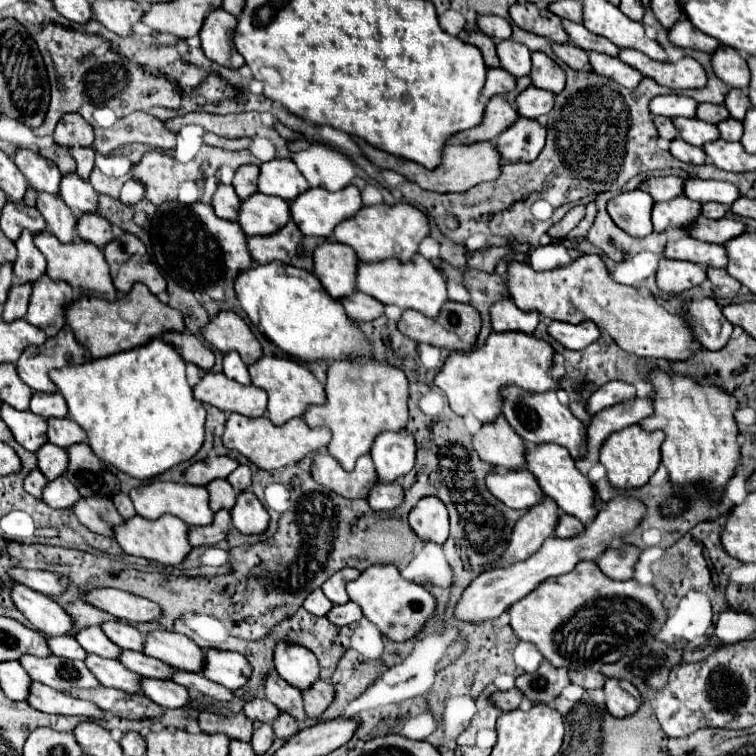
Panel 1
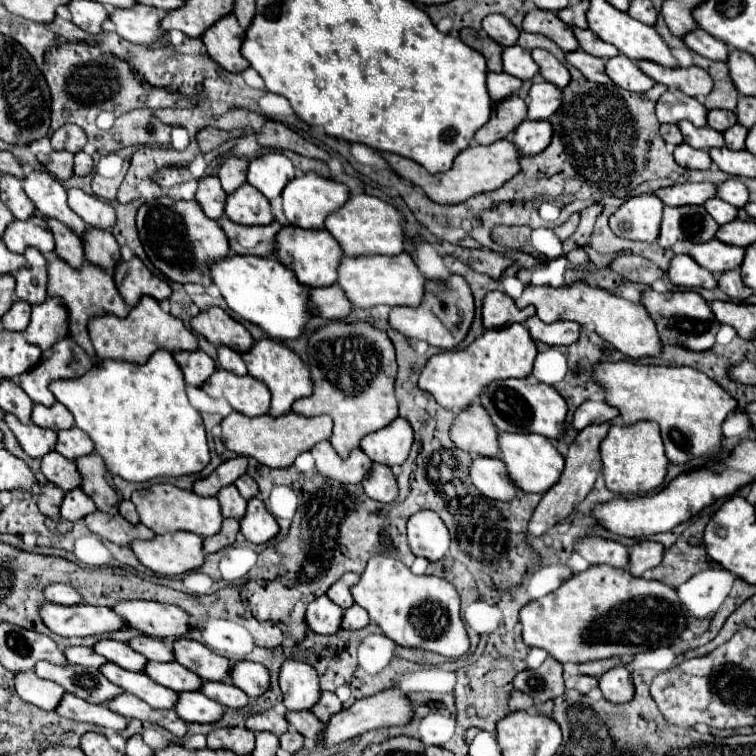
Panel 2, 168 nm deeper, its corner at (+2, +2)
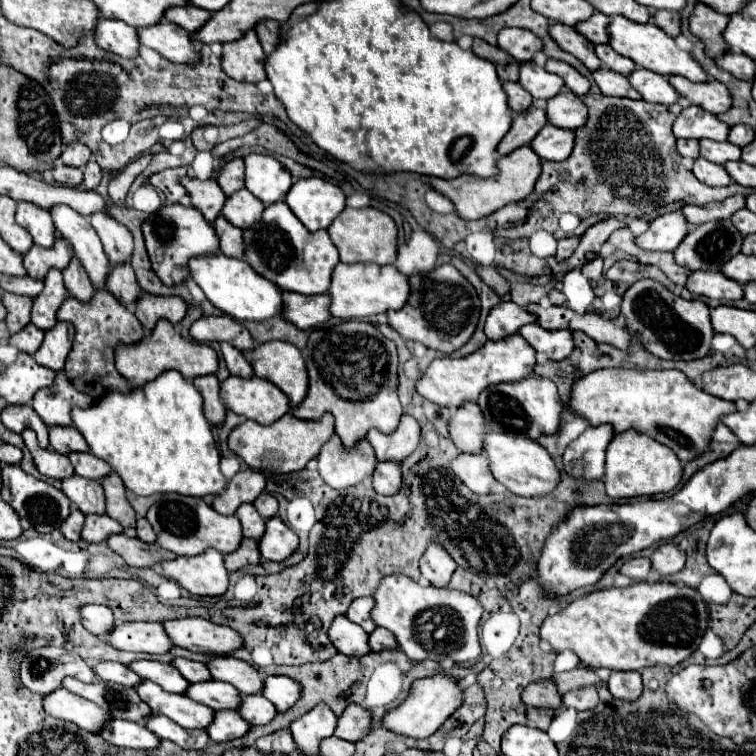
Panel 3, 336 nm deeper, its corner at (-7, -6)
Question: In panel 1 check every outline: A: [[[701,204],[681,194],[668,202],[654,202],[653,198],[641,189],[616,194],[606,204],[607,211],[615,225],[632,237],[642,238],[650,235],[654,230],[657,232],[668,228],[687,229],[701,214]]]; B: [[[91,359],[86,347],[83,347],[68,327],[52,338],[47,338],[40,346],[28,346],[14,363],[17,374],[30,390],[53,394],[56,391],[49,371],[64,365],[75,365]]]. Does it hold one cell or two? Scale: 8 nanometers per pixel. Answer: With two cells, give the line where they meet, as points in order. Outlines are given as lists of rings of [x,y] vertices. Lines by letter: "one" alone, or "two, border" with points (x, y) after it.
A: two, border (654, 202), (651, 208), (651, 224), (654, 229)
B: one

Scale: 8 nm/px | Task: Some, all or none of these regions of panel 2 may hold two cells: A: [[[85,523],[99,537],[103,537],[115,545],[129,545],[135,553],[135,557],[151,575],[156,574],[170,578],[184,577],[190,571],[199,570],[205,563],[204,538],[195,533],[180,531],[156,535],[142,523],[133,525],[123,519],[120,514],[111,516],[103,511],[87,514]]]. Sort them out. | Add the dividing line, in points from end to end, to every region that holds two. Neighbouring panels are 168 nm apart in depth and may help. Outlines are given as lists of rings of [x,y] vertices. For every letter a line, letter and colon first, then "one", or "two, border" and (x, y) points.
A: two, border (156, 536), (152, 539), (135, 539), (130, 545)

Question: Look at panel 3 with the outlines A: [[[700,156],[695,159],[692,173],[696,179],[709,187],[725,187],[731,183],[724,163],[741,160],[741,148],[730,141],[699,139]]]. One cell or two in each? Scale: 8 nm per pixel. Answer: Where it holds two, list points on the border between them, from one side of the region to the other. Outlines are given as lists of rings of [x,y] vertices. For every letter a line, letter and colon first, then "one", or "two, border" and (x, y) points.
A: two, border (700, 156), (707, 158), (711, 162), (717, 162), (722, 166)

